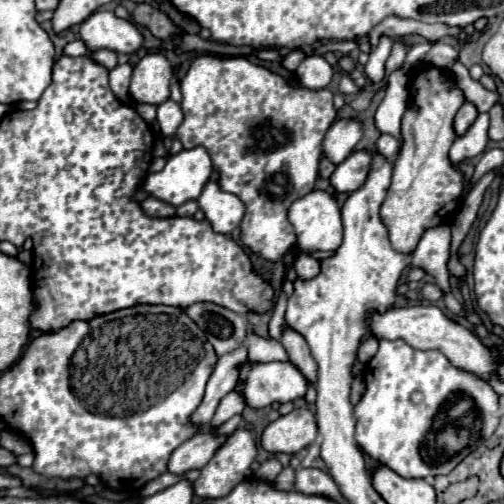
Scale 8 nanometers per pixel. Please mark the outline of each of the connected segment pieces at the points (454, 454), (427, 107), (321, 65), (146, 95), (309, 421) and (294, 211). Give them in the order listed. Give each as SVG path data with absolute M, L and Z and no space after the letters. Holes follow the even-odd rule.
M401 339L379 341L379 351L367 363L363 381L365 393L353 411L357 419L355 439L365 453L391 467L401 477L433 479L437 475L451 473L469 453L473 453L493 435L501 417L499 395L489 387L487 381L469 371L453 367L441 351L415 351ZM415 393L423 393L423 401L415 403Z
M427 63L419 65L419 73L413 73L411 97L419 109L407 109L403 115L403 145L393 163L393 181L381 205L381 221L389 231L391 247L403 255L411 255L415 251L427 229L455 217L465 191L465 175L449 161L449 147L457 137L453 131L453 119L463 103L463 93L457 83L445 75L449 73Z
M307 55L297 71L295 71L299 83L307 89L325 89L331 83L333 67L319 55Z
M145 55L135 67L129 93L137 103L161 105L169 99L173 69L163 55Z
M295 407L291 413L281 415L277 421L269 423L263 431L261 445L269 453L295 455L313 443L317 435L315 415L307 407Z
M311 191L289 207L289 223L297 233L297 245L307 251L335 251L343 239L341 211L325 191Z

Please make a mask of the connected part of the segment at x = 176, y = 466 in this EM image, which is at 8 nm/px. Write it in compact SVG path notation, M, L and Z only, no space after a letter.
M203 431L195 435L193 439L179 445L171 459L169 459L169 471L175 475L183 475L191 469L201 469L209 459L215 455L215 451L227 441L227 435L215 435L211 431Z

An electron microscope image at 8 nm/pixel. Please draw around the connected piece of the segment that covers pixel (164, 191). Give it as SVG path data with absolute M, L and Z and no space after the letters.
M195 147L195 149L189 149L189 151L181 151L177 155L171 155L171 159L167 161L167 165L161 171L149 173L145 177L141 189L147 195L151 195L151 197L161 199L163 203L179 207L185 201L197 199L197 195L201 193L201 189L205 187L205 183L209 181L209 177L211 177L211 159L209 159L209 153L203 147Z

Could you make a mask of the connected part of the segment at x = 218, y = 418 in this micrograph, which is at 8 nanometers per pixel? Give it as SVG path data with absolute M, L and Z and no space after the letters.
M235 389L235 391L231 391L229 395L225 395L225 397L221 399L221 403L219 403L219 407L217 407L217 411L215 411L209 427L213 427L213 429L221 427L221 425L223 425L227 419L231 419L233 415L243 413L243 409L245 409L245 399L241 399L241 393Z

